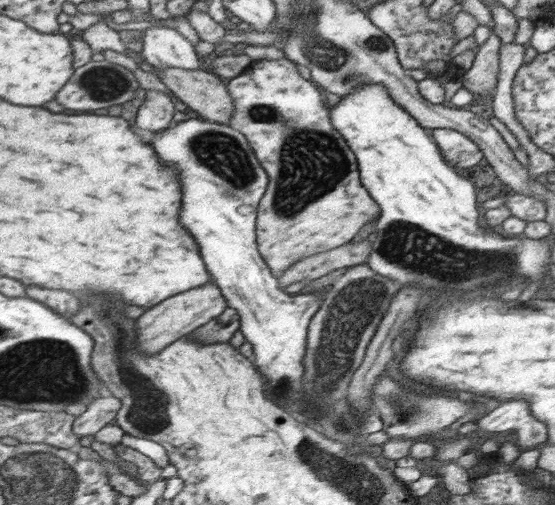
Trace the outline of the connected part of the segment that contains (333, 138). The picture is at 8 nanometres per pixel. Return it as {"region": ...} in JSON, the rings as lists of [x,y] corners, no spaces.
{"region":[[[285,57],[276,60],[253,61],[241,75],[230,79],[229,92],[233,96],[237,112],[227,123],[239,130],[254,148],[257,158],[271,173],[271,189],[259,204],[259,244],[263,245],[266,259],[276,278],[298,264],[299,260],[339,248],[354,240],[381,213],[361,180],[356,154],[347,145],[346,138],[334,128],[331,113],[321,99],[319,89],[303,79],[297,72],[296,63]]]}

